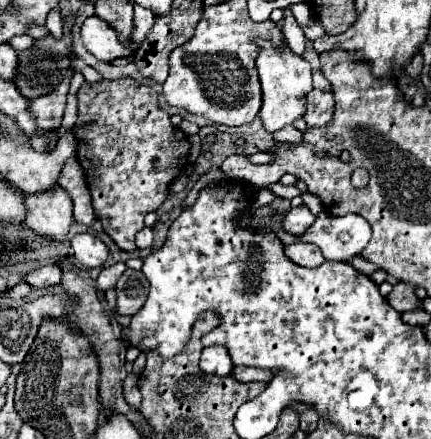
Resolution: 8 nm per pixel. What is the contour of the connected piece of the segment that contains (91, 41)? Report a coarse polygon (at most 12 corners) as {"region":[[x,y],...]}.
{"region":[[100,17],[82,25],[84,47],[98,61],[132,57],[136,45],[122,43]]}

